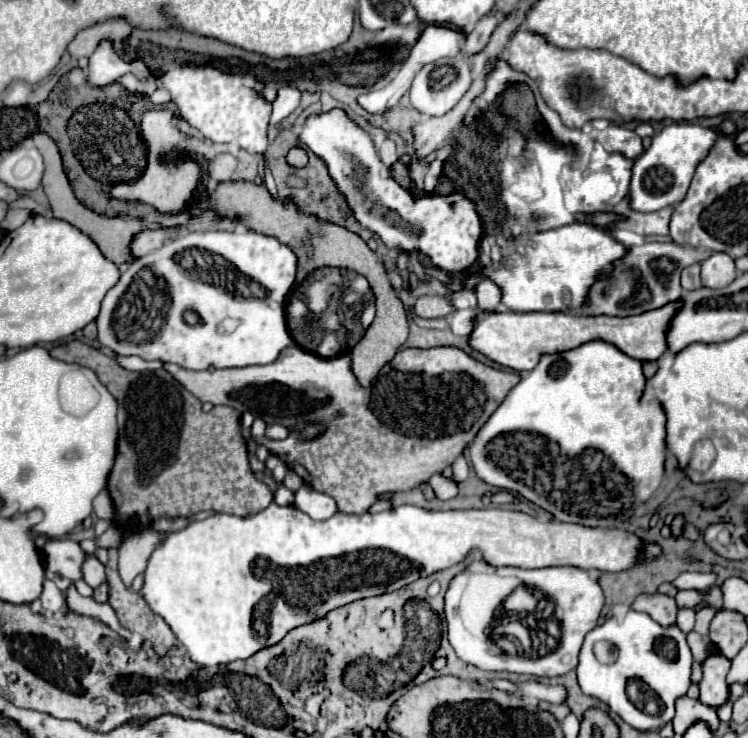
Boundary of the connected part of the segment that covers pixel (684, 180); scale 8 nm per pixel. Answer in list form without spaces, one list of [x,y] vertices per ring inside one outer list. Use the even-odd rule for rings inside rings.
[[[667,124],[651,138],[651,146],[633,162],[631,176],[631,208],[639,212],[655,212],[669,204],[681,202],[687,194],[697,166],[707,158],[717,142],[717,132],[699,124]]]

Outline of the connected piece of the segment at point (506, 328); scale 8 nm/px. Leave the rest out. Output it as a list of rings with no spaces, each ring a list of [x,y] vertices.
[[[675,300],[657,310],[649,310],[637,316],[611,318],[611,316],[577,316],[563,312],[483,312],[477,318],[475,330],[471,334],[471,346],[493,362],[513,368],[517,372],[531,372],[539,358],[545,354],[557,354],[565,350],[573,350],[585,342],[603,340],[617,346],[631,358],[641,362],[659,360],[667,352],[667,330],[671,320],[681,310],[683,302]]]

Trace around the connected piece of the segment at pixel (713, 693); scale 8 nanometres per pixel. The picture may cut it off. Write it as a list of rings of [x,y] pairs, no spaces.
[[[715,650],[703,660],[701,668],[703,678],[699,682],[699,700],[709,708],[721,708],[729,700],[727,674],[731,668],[731,660]]]

